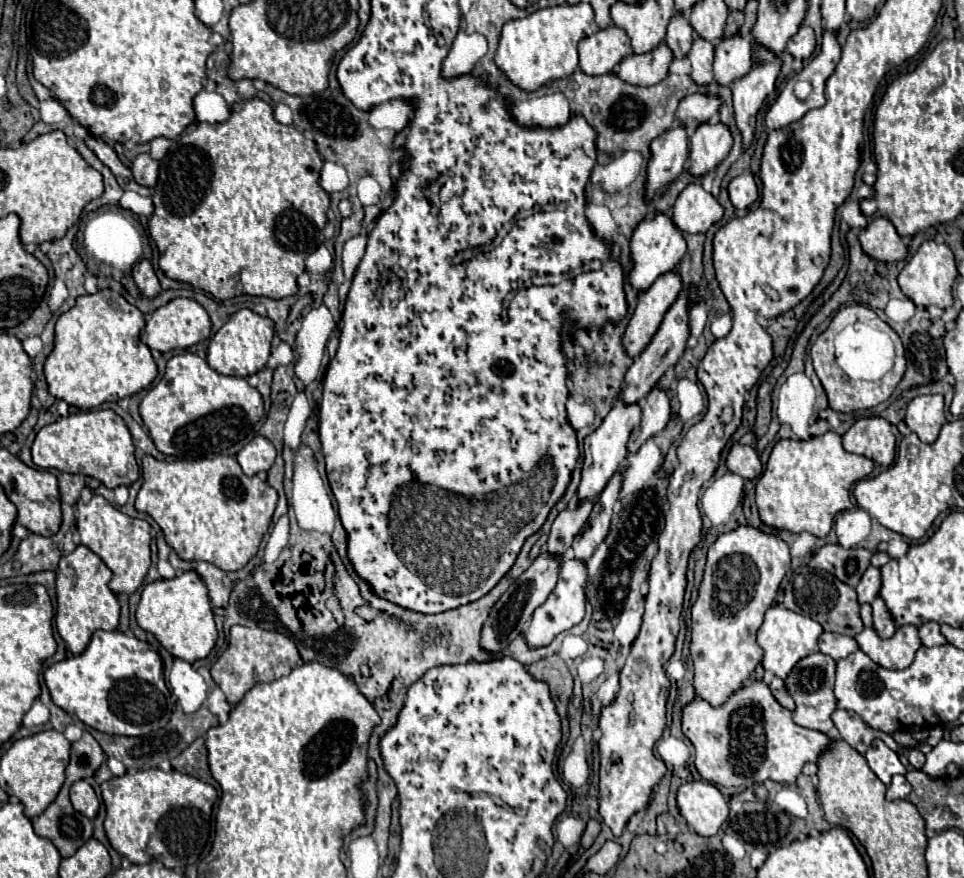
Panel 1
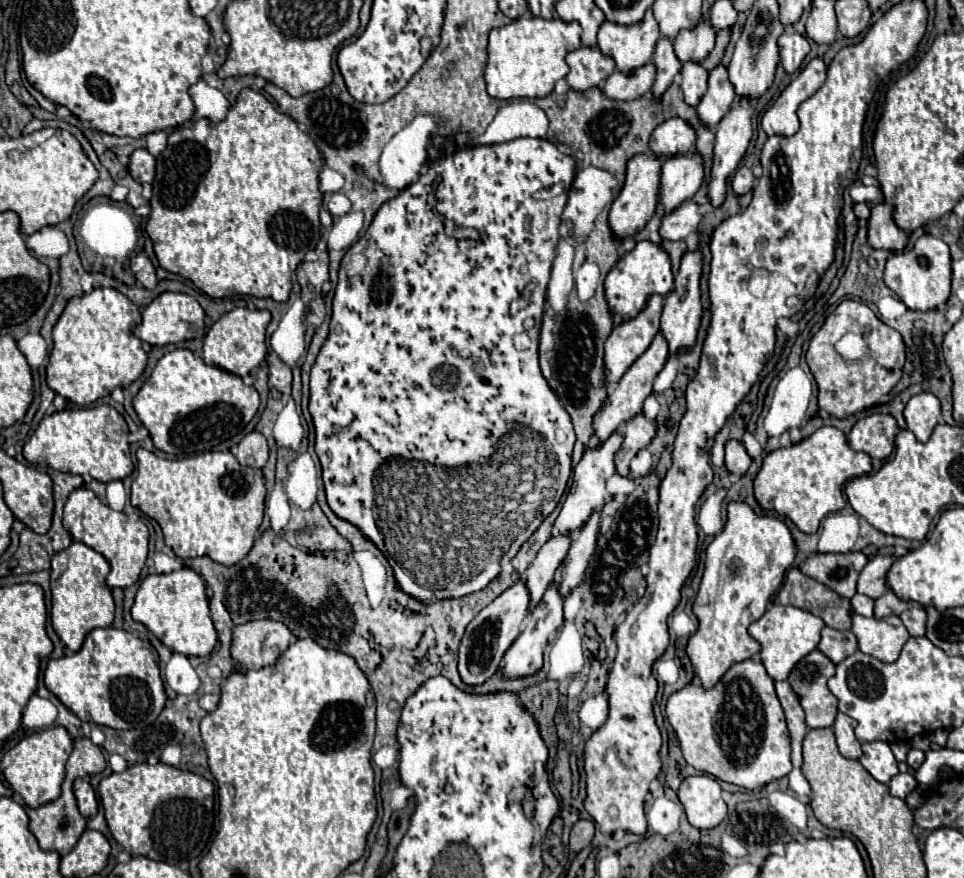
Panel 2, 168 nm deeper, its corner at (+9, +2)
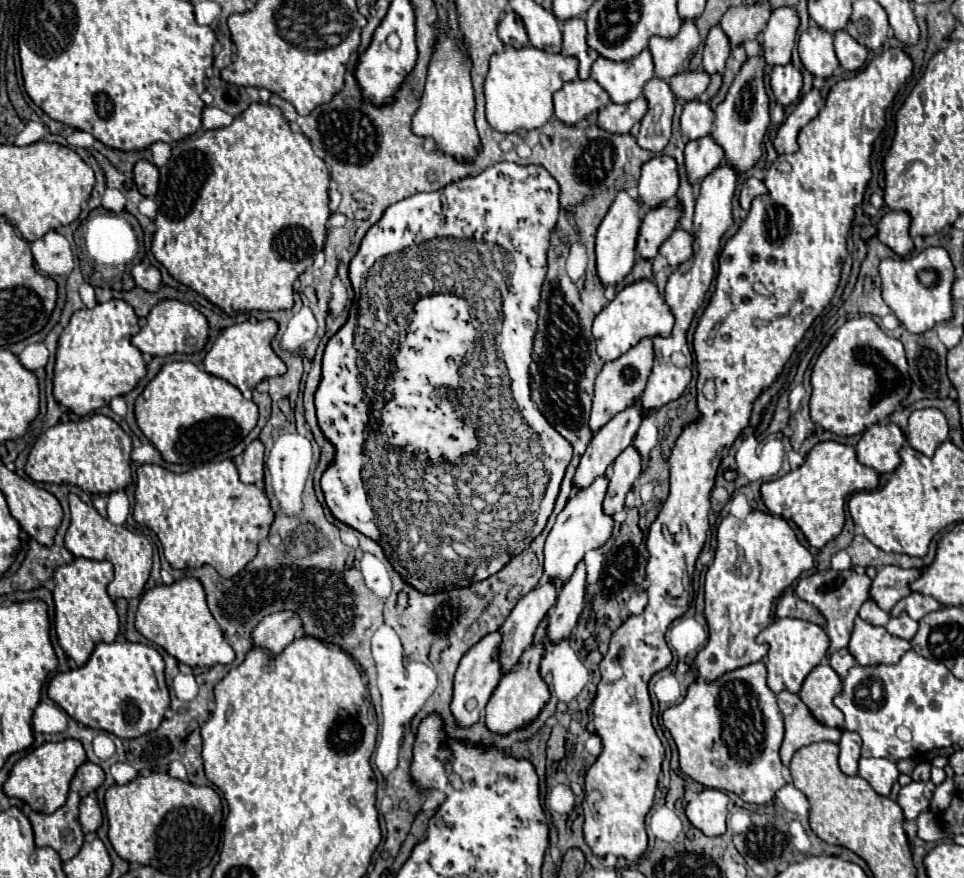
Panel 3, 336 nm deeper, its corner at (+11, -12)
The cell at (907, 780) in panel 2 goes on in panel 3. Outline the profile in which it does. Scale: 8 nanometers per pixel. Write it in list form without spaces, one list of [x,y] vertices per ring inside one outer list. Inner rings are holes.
[[[913,781],[913,783],[905,785],[905,787],[901,787],[897,803],[901,805],[905,817],[915,819],[921,813],[929,811],[933,791],[935,791],[935,785],[931,781],[919,781],[919,783]]]

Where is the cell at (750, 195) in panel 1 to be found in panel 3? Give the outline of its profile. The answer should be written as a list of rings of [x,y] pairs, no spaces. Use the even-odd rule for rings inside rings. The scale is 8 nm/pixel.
[[[749,177],[743,187],[741,187],[741,195],[739,195],[739,203],[743,209],[749,209],[751,207],[751,201],[759,195],[765,195],[767,193],[767,187],[763,181],[755,179],[755,177]]]

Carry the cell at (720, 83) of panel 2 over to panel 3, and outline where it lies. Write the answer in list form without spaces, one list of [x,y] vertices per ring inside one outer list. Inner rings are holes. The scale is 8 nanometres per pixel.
[[[711,135],[699,141],[689,141],[685,147],[685,171],[689,183],[693,187],[701,185],[701,181],[721,165],[721,159],[723,151],[713,143]]]

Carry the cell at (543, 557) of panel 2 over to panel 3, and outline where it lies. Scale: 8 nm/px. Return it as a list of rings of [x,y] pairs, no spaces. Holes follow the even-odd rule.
[[[545,583],[543,587],[527,593],[505,619],[499,645],[499,665],[503,675],[515,667],[523,651],[533,643],[533,633],[547,611],[553,607],[555,597],[555,585]]]

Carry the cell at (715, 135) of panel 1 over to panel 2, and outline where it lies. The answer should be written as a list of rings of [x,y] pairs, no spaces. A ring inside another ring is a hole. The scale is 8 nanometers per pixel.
[[[697,151],[663,157],[661,205],[667,213],[697,193],[703,183],[703,173],[703,157]]]

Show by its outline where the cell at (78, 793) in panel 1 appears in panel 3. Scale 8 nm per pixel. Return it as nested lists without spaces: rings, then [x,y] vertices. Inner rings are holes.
[[[87,795],[81,799],[79,805],[79,821],[83,825],[83,833],[95,833],[99,829],[99,825],[103,823],[103,811],[99,807],[99,801],[95,795]]]

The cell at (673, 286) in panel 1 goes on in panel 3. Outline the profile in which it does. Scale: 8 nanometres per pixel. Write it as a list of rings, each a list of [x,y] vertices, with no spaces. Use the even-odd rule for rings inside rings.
[[[643,339],[635,347],[631,347],[625,355],[619,359],[605,363],[597,381],[595,381],[595,393],[593,393],[593,409],[591,409],[591,419],[589,419],[589,429],[591,433],[597,433],[609,419],[613,419],[617,413],[633,407],[639,403],[639,397],[647,385],[649,373],[653,367],[653,345],[651,339]]]

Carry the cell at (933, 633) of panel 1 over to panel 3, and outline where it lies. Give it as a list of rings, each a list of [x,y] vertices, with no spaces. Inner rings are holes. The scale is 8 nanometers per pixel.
[[[899,615],[899,617],[889,617],[889,623],[885,625],[885,629],[901,639],[911,641],[913,635],[917,633],[917,621],[909,619],[909,615]]]

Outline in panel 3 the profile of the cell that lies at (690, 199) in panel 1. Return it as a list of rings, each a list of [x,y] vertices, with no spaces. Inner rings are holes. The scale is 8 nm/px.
[[[675,229],[673,235],[669,235],[669,239],[659,247],[659,253],[673,269],[679,267],[685,259],[689,259],[689,255],[693,255],[693,235],[683,229]]]

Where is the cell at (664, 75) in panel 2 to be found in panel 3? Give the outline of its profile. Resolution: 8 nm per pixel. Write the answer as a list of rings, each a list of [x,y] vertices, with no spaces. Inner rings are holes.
[[[653,77],[645,89],[643,95],[647,99],[647,115],[641,121],[641,129],[637,135],[637,145],[647,151],[661,153],[669,139],[671,139],[671,121],[673,121],[673,109],[675,109],[675,95],[669,89],[669,85],[663,79]]]

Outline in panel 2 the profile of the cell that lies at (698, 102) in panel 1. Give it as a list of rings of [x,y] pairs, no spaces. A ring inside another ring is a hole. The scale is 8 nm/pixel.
[[[669,117],[653,131],[649,147],[655,155],[691,153],[695,149],[695,139],[697,135],[689,121],[681,117]]]

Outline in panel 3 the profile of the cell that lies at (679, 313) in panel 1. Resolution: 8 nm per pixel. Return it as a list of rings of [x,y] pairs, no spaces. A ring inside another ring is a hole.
[[[641,405],[629,407],[623,413],[615,415],[599,433],[593,435],[573,477],[573,485],[577,489],[589,487],[597,477],[607,473],[607,469],[625,451],[625,447],[631,445],[641,425],[641,419],[643,419]]]

